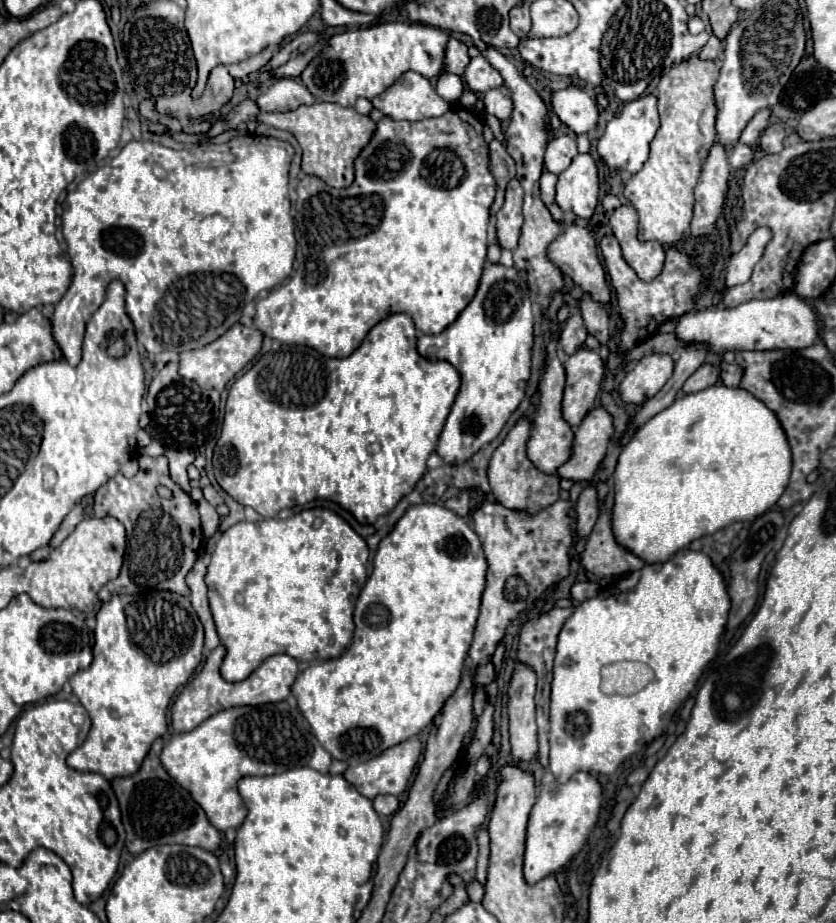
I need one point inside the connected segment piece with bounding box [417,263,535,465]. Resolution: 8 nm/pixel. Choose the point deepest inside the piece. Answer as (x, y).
(490, 343)

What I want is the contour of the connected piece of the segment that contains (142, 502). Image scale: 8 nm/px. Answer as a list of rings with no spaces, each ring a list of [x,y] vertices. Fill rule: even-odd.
[[[141,457],[139,473],[131,479],[117,473],[97,493],[93,503],[95,517],[117,517],[127,529],[127,555],[123,569],[115,581],[109,583],[111,593],[143,593],[149,589],[165,589],[189,595],[185,575],[197,559],[201,547],[201,525],[195,501],[169,477],[167,459]],[[165,485],[173,491],[173,499],[161,499],[157,487]]]

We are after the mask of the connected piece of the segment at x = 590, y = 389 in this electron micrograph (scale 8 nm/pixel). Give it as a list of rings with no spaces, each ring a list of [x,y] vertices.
[[[581,347],[563,361],[563,367],[567,385],[561,411],[563,419],[575,429],[595,403],[603,379],[603,361],[595,351]]]

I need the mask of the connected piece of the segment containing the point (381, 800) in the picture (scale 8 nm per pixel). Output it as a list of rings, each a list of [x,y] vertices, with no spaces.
[[[377,795],[373,799],[373,807],[379,815],[393,815],[395,813],[395,795]]]

